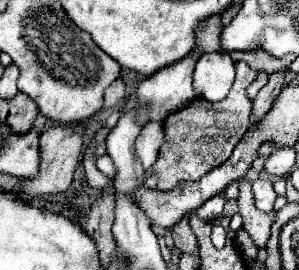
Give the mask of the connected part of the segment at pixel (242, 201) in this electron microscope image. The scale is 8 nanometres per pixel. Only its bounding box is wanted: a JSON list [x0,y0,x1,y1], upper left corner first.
[239,178,275,248]

